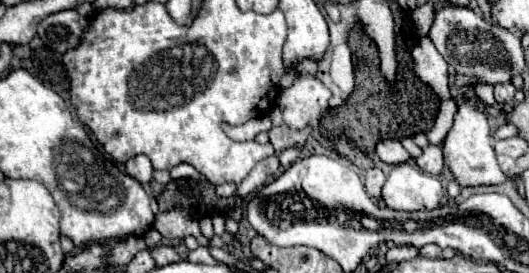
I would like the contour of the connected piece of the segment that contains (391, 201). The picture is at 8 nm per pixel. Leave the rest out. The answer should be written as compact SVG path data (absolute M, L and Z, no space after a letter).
M404 162L392 168L382 188L384 204L392 210L406 212L440 206L444 194L440 180L412 164L414 162Z

